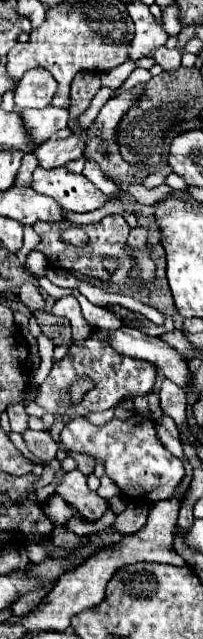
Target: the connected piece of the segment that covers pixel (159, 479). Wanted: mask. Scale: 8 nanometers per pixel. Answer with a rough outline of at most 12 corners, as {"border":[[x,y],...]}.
{"border":[[77,417],[63,427],[69,451],[105,465],[135,505],[169,499],[185,477],[153,419],[103,427]]}

